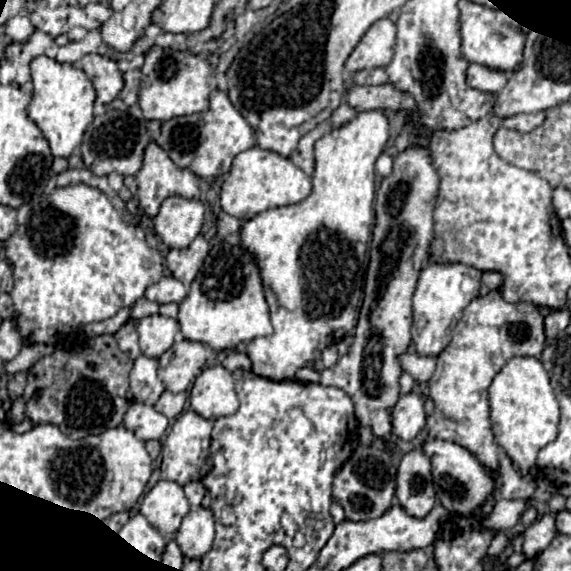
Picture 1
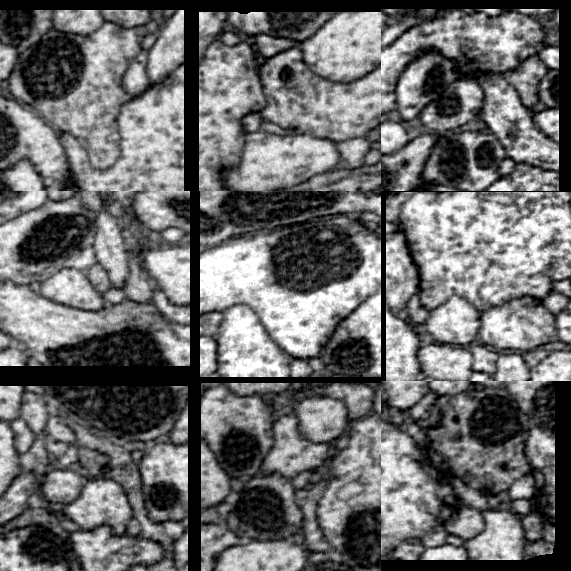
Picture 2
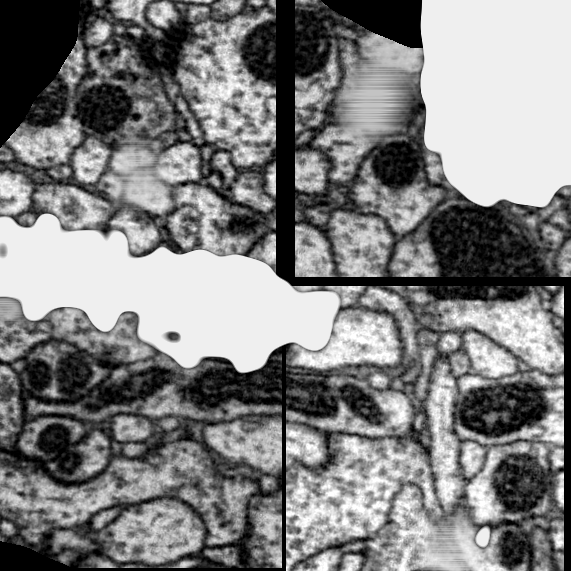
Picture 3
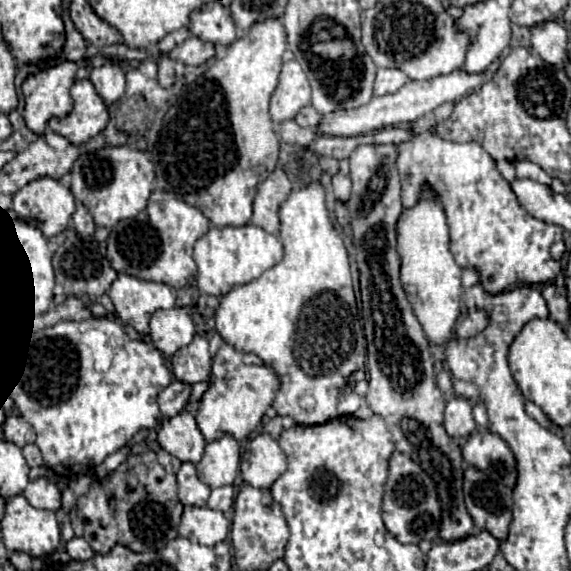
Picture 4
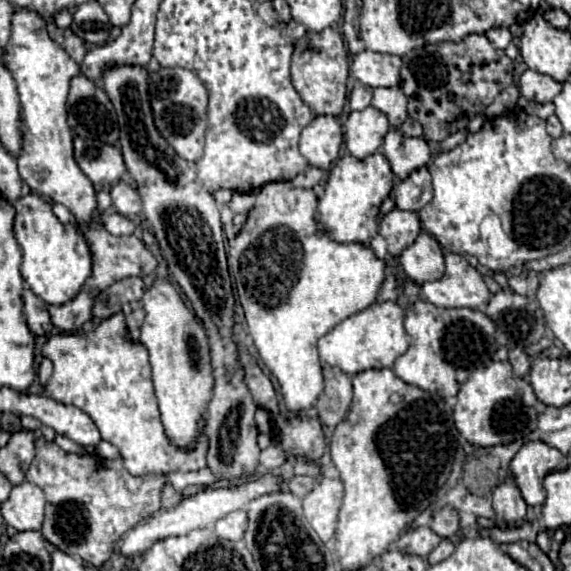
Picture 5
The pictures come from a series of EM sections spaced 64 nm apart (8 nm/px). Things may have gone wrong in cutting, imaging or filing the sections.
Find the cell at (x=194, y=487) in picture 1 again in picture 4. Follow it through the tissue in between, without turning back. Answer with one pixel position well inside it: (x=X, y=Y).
(x=279, y=570)

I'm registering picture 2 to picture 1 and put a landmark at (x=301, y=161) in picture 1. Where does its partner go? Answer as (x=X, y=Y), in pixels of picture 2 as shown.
(x=212, y=327)

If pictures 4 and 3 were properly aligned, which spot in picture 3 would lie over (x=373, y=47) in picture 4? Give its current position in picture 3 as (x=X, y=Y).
(x=509, y=448)

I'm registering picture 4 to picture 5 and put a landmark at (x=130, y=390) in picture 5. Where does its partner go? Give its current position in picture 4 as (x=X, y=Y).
(x=475, y=225)

